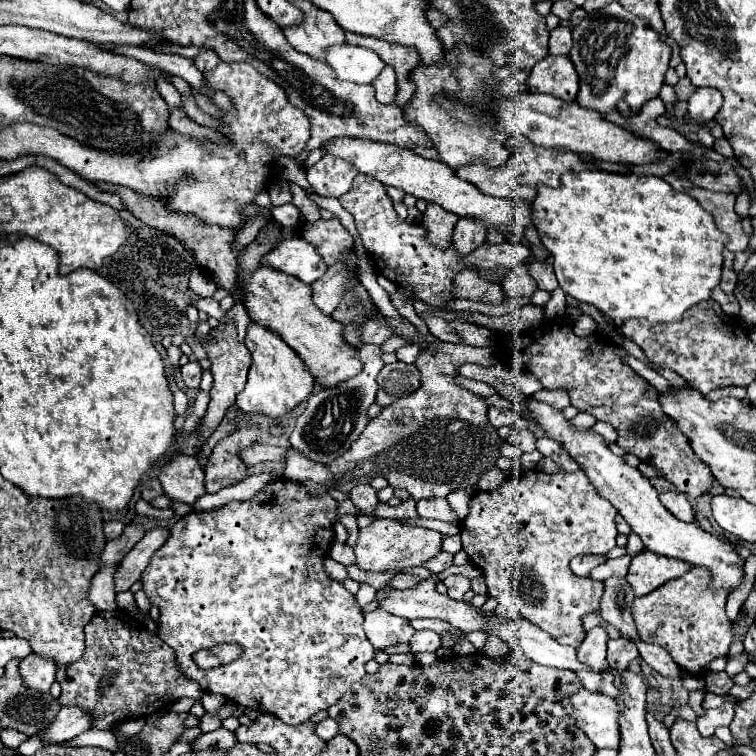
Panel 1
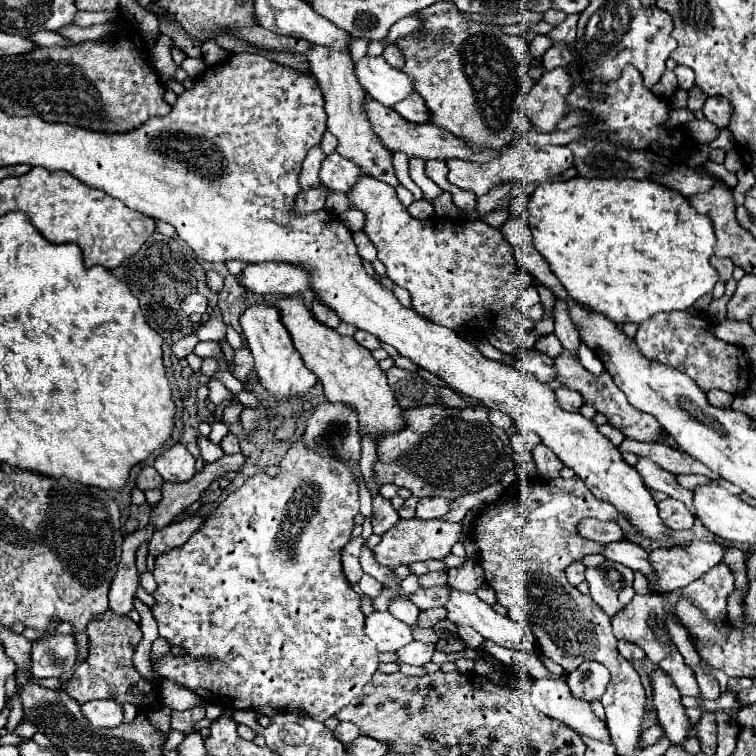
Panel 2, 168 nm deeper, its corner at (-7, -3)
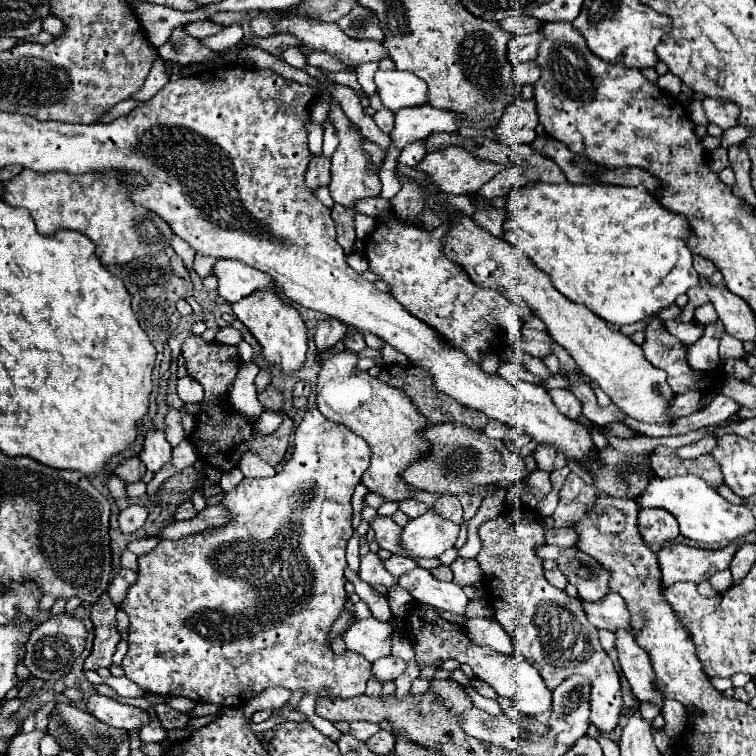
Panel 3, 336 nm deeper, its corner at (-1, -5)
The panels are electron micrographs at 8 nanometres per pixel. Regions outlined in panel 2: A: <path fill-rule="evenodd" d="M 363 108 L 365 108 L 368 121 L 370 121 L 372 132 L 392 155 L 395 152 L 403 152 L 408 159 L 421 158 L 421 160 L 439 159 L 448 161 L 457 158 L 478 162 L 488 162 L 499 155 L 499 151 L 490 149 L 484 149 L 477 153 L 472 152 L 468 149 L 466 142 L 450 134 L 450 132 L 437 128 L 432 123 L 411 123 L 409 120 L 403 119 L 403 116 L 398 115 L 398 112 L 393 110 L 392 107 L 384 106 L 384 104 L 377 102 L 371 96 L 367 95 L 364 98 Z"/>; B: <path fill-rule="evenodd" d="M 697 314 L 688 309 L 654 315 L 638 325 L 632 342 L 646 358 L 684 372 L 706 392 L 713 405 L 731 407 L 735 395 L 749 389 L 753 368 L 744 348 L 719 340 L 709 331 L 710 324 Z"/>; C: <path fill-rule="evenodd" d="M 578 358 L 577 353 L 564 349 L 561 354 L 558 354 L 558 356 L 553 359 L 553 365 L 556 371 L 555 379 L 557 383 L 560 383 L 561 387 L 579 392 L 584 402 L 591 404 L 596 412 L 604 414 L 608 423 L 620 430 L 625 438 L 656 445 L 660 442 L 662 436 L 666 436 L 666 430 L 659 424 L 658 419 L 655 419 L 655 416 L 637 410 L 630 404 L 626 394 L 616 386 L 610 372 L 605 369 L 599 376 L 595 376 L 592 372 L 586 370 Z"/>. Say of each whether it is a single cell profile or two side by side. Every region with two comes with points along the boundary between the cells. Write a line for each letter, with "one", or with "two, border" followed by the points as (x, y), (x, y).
A: one
B: two, border (706, 392), (710, 389), (718, 388), (734, 395)
C: one

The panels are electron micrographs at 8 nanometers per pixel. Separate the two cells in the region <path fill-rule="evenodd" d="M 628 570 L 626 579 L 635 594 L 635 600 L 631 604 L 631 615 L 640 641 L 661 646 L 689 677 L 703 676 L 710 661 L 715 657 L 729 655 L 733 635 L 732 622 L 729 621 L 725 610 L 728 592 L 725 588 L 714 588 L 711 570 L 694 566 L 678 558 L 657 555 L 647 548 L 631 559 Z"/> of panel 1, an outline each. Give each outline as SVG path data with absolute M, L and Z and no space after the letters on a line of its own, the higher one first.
M644 548L631 559L627 582L631 584L635 597L641 597L658 589L661 585L677 579L690 571L694 564L674 557L657 555Z
M693 566L685 575L661 585L647 595L635 597L631 604L631 615L640 641L661 646L667 651L675 664L689 677L701 677L706 672L706 666L715 657L727 657L733 641L732 622L726 615L725 588L714 588L711 570L706 567Z

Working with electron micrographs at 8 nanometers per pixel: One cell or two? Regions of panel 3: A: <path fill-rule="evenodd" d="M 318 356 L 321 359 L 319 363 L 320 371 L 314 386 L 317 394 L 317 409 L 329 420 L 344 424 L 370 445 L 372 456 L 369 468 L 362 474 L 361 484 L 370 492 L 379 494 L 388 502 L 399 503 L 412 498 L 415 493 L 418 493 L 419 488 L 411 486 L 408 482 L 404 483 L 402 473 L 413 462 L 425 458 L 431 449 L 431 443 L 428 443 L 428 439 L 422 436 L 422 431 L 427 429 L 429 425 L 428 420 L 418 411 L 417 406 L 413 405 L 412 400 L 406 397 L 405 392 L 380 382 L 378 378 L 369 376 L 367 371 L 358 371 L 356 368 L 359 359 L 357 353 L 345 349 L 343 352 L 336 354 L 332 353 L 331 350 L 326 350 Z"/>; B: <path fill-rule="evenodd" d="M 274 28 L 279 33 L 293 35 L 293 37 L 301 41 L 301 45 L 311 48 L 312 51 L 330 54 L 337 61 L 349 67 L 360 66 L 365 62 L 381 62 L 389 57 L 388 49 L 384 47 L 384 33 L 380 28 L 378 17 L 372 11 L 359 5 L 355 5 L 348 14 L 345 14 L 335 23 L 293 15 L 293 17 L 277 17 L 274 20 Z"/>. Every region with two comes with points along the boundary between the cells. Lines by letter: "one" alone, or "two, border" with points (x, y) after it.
A: one
B: two, border (335, 22), (348, 35), (354, 38), (382, 41)

